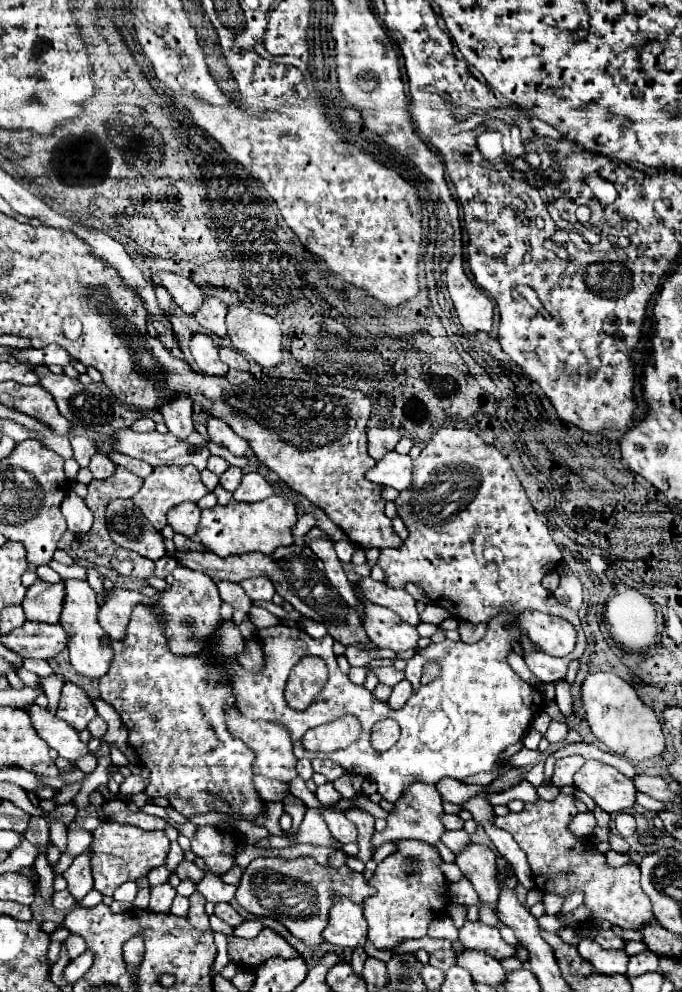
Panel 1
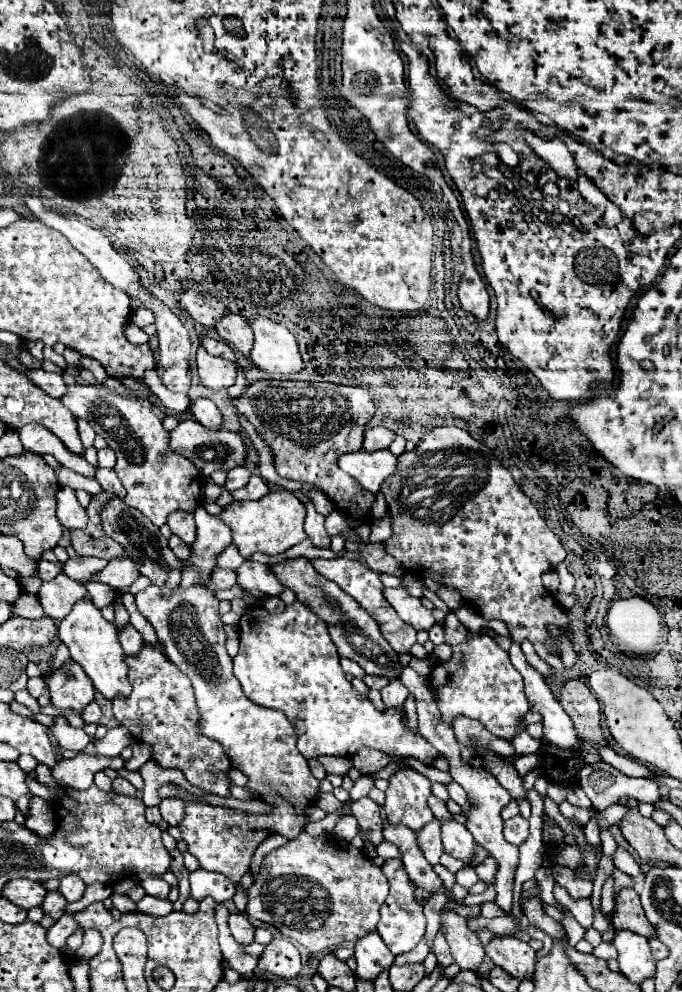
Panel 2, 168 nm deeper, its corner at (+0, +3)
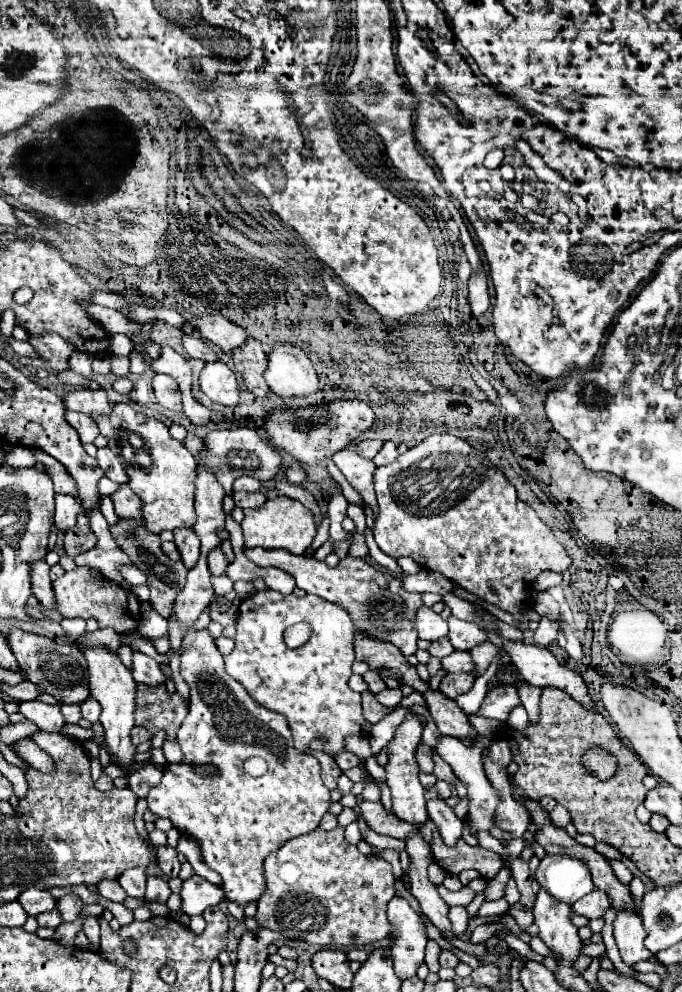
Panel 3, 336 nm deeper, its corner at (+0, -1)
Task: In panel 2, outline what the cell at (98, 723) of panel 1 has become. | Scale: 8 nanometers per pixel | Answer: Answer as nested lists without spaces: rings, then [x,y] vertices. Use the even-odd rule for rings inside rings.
[[[96,702],[88,704],[86,710],[82,712],[82,718],[84,718],[86,724],[98,724],[100,722],[100,716],[102,716],[102,710],[100,710],[100,706]]]

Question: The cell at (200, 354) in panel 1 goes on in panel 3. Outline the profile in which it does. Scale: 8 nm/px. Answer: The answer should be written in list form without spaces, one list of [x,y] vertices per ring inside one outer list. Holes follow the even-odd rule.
[[[212,362],[204,366],[200,374],[200,388],[216,404],[232,408],[240,402],[236,376],[224,362]]]

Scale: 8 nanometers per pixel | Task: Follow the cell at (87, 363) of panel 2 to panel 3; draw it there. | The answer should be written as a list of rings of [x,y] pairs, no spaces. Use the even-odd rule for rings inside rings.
[[[74,390],[68,392],[64,398],[64,406],[68,410],[74,412],[82,412],[88,416],[96,416],[96,414],[110,414],[112,406],[106,400],[106,392],[104,390]]]

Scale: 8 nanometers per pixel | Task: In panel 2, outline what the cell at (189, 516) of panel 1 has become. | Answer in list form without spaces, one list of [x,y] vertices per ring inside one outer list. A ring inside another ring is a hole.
[[[174,510],[168,516],[168,526],[170,526],[172,534],[176,534],[178,538],[182,538],[186,544],[192,544],[196,540],[196,524],[194,524],[192,512]]]

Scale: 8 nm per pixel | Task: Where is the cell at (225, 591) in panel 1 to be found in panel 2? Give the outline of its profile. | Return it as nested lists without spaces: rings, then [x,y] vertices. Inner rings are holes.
[[[216,568],[212,572],[212,586],[216,590],[230,590],[236,586],[236,572],[234,570],[226,570],[226,568]]]

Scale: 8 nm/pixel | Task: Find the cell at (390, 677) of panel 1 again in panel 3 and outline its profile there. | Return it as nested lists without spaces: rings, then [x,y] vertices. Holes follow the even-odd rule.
[[[448,736],[440,738],[440,742],[438,742],[438,746],[436,746],[438,754],[452,766],[456,778],[460,778],[460,780],[468,786],[470,810],[468,810],[466,820],[468,820],[468,824],[472,826],[472,832],[474,832],[474,834],[478,834],[480,830],[488,830],[488,828],[494,826],[492,818],[494,818],[494,810],[496,810],[496,806],[498,806],[498,794],[496,794],[496,790],[494,790],[494,786],[488,782],[488,778],[486,778],[486,774],[484,774],[484,766],[482,766],[482,750],[484,750],[484,748],[488,748],[488,738],[484,738],[484,736],[478,738],[478,742],[476,742],[472,748],[464,746],[460,740],[448,738]]]

